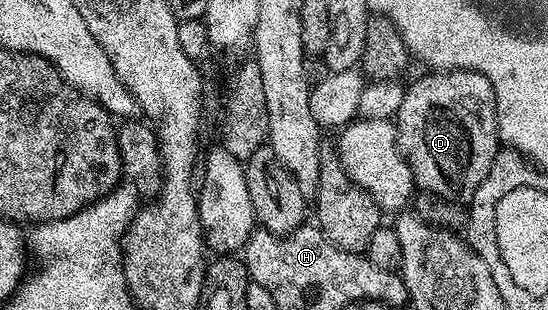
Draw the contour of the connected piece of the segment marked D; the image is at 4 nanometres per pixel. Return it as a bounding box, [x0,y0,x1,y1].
[393,69,501,202]

